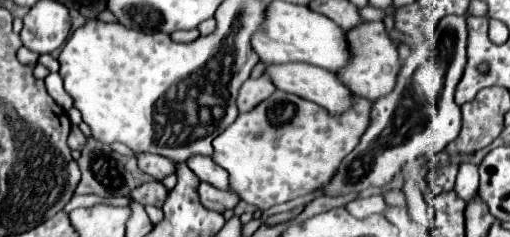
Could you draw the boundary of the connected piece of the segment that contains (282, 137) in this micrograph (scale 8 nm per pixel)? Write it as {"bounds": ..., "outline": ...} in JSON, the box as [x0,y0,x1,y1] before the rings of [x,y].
{"bounds":[213,90,373,210],"outline":[[[275,90],[271,98],[263,100],[255,110],[247,114],[239,114],[237,120],[213,140],[213,162],[219,164],[229,172],[229,186],[233,192],[241,196],[247,204],[257,206],[259,210],[269,210],[275,204],[289,202],[293,198],[305,196],[309,192],[315,192],[329,184],[329,180],[335,176],[341,160],[359,144],[361,136],[365,134],[369,126],[369,114],[371,114],[373,102],[361,96],[355,96],[353,106],[347,108],[343,114],[327,114],[323,106],[303,100],[295,94],[287,94],[283,90]]]}

